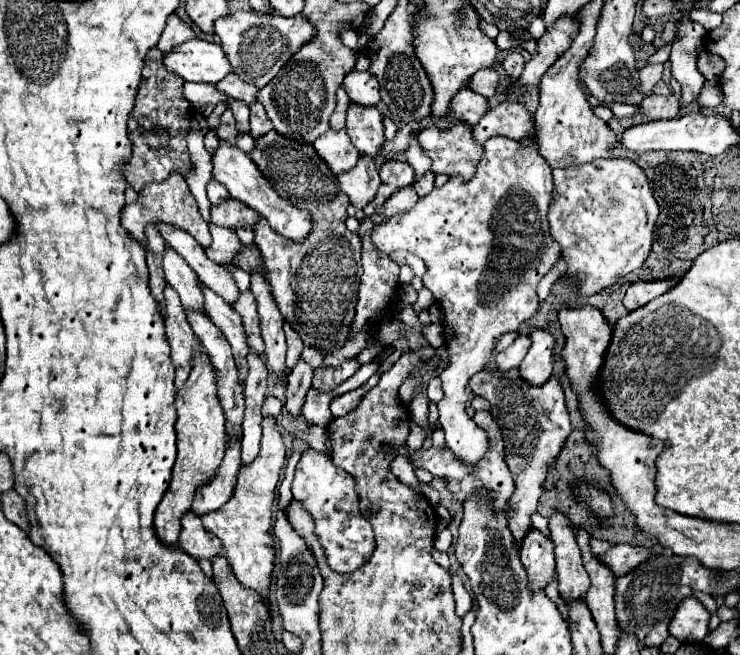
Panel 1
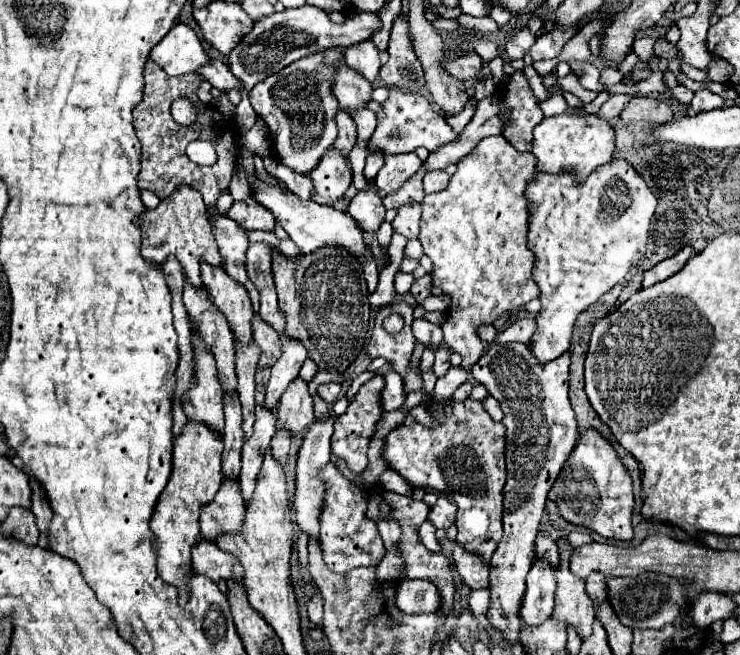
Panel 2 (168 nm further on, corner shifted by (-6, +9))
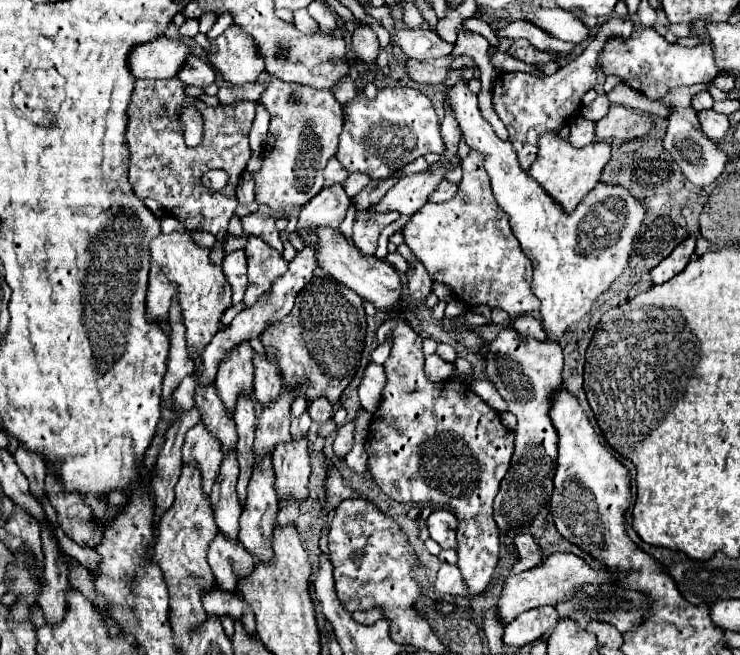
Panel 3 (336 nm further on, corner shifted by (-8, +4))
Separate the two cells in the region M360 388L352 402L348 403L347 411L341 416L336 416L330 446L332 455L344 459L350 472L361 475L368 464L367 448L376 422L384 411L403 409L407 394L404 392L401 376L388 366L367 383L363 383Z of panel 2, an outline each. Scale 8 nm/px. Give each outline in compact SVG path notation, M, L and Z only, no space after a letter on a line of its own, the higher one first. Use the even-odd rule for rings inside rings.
M388 366L381 370L381 374L384 378L384 387L381 390L381 409L387 412L403 409L407 394L404 392L401 376Z
M377 373L367 383L361 385L361 389L356 393L355 398L348 403L347 411L341 416L336 416L334 420L334 431L330 442L331 452L332 455L344 459L350 472L361 475L367 467L369 440L375 431L376 422L384 413L381 409L381 390L383 387L384 378L381 373Z

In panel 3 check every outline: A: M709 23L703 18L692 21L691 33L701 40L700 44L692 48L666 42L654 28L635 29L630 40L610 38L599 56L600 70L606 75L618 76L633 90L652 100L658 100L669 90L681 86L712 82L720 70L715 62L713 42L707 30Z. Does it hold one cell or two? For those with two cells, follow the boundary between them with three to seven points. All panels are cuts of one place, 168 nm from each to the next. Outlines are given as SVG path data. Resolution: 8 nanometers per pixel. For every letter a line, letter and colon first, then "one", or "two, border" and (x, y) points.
A: one

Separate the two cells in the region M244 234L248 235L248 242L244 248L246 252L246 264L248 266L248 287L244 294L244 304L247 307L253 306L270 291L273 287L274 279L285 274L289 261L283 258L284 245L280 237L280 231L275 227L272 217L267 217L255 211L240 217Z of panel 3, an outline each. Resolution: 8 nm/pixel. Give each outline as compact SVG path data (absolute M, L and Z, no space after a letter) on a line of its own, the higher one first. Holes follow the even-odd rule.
M255 211L240 217L240 221L244 234L258 236L278 252L284 251L280 231L275 227L275 221L272 217L263 216Z
M248 235L244 251L248 266L248 287L243 302L250 307L270 291L274 279L285 274L289 261L258 236Z

